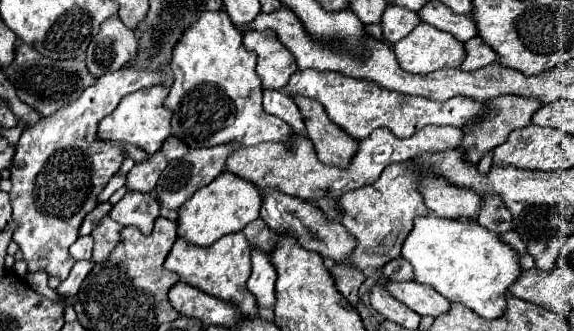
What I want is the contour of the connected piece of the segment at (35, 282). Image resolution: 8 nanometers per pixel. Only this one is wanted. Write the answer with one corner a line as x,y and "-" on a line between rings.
40,271
36,273
28,273
25,277
25,281
36,290
36,292
44,295
50,300
58,300
59,295
53,289
48,286
49,277
46,272

